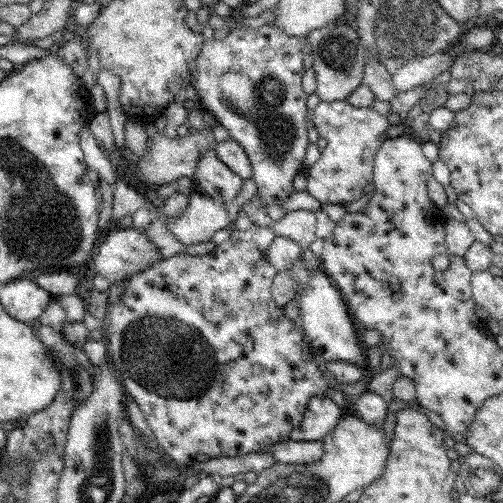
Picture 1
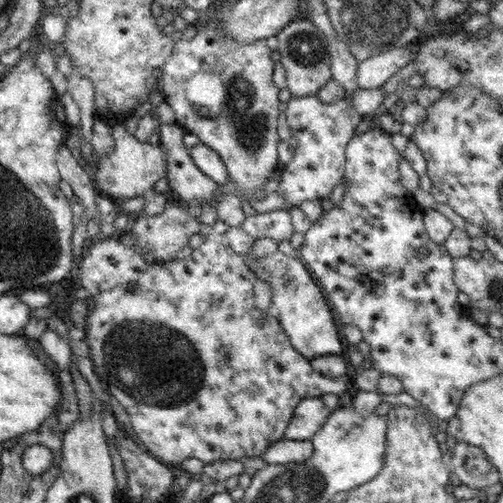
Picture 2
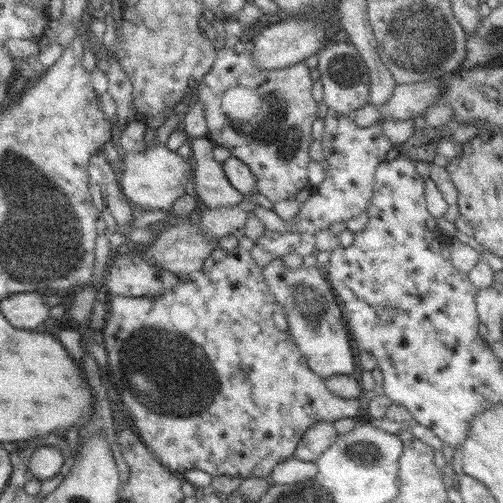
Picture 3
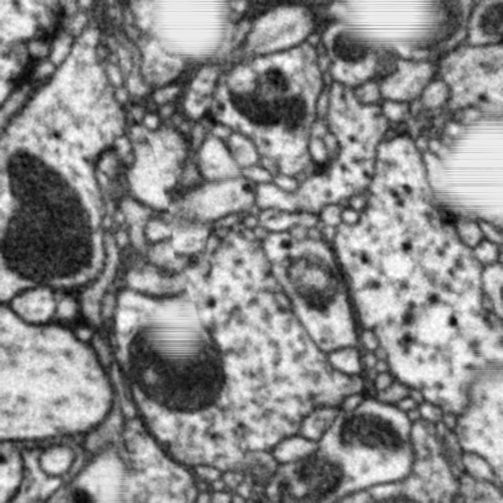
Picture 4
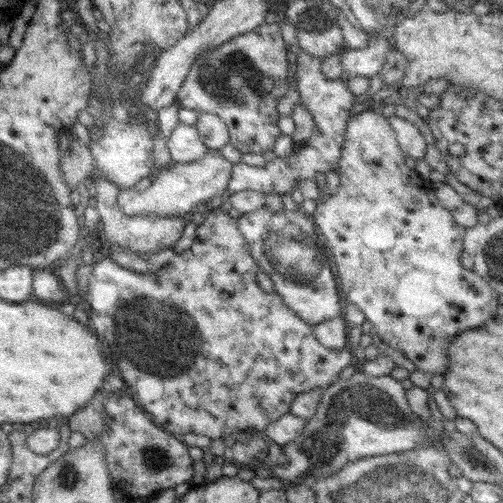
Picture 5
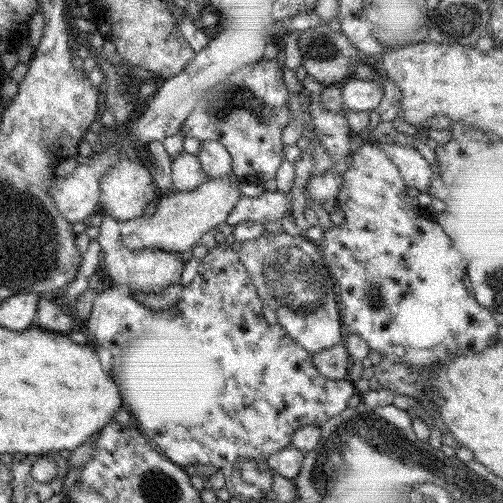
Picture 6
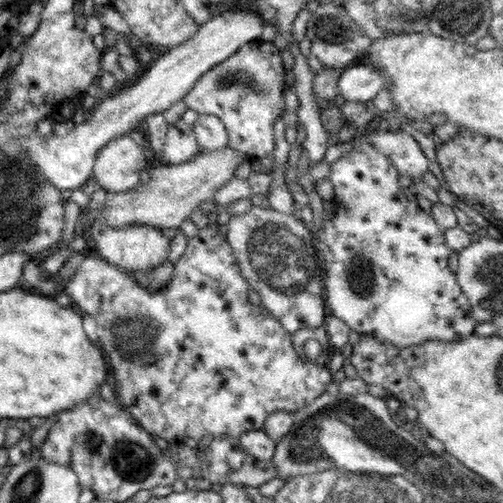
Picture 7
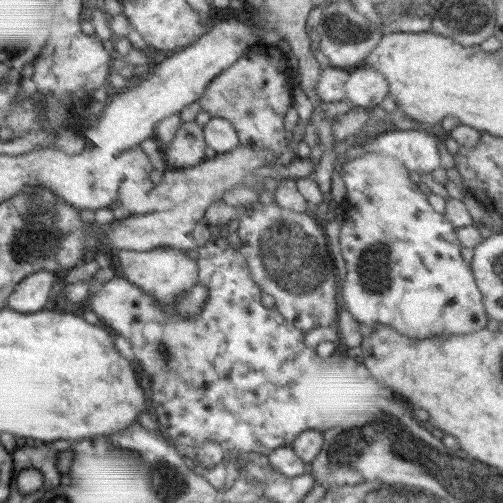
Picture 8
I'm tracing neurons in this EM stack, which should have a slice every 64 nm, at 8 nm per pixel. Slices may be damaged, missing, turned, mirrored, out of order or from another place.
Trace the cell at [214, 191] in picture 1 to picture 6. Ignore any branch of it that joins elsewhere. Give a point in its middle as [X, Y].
[187, 174]

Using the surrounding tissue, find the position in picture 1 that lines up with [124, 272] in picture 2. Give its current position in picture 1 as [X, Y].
[144, 263]

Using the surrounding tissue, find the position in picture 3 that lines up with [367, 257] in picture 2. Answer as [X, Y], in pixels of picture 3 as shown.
[389, 284]

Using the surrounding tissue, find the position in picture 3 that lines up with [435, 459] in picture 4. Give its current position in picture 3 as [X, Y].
[431, 481]

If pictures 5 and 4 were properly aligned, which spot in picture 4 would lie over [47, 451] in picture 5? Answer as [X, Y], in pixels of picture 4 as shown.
[57, 472]

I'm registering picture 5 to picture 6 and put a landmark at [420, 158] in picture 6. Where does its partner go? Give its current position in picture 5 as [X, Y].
[416, 126]

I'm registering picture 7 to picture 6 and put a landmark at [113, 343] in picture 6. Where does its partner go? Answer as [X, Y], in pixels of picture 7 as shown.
[96, 312]

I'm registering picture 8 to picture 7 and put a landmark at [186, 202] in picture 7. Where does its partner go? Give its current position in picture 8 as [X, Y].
[198, 207]

